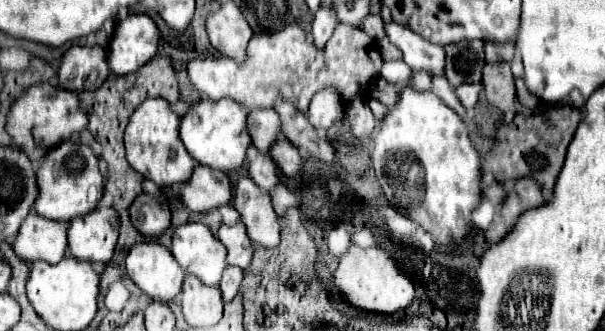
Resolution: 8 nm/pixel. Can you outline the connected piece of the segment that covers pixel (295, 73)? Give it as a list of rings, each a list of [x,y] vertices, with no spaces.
[[[290,24],[276,34],[254,36],[248,44],[246,60],[240,64],[230,58],[198,58],[186,64],[190,84],[202,96],[208,96],[212,100],[228,96],[234,102],[242,104],[242,108],[246,110],[272,108],[274,100],[282,98],[292,102],[300,112],[306,112],[306,104],[310,104],[312,96],[326,86],[334,86],[342,94],[344,102],[366,94],[370,80],[380,74],[380,68],[382,56],[378,48],[356,48],[354,42],[346,42],[344,24],[336,26],[324,50],[318,50],[312,38],[304,34],[298,24]]]

